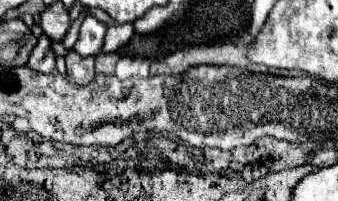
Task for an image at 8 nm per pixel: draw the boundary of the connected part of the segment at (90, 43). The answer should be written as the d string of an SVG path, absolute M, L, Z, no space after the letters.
M86 16L82 26L80 26L80 36L78 42L74 44L74 50L80 56L96 56L102 52L104 46L104 34L106 34L108 26L100 20L96 20L94 16Z

